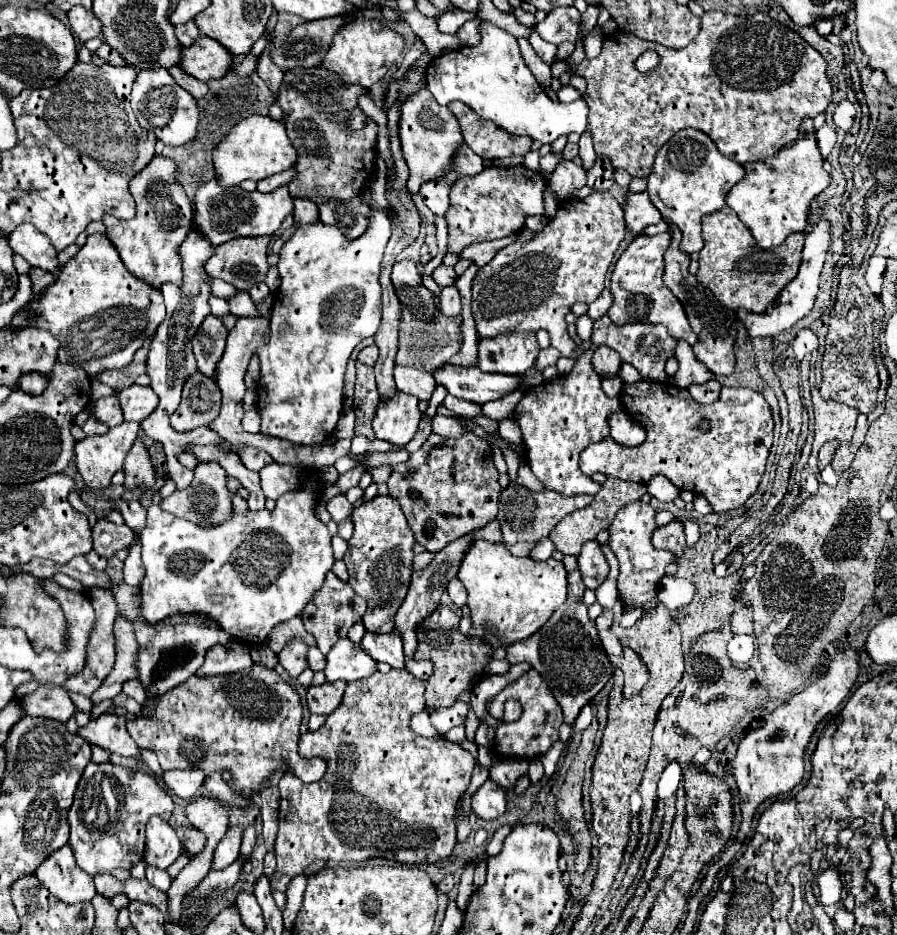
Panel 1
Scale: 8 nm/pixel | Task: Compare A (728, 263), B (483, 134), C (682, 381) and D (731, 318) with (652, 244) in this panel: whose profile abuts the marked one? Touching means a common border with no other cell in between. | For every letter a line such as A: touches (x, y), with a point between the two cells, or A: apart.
A: apart
B: apart
C: touches (685, 341)
D: touches (673, 293)

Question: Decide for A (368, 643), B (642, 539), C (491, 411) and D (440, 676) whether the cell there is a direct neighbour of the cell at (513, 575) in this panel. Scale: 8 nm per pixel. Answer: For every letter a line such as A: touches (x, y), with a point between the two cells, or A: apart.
A: apart
B: apart
C: apart
D: touches (481, 641)

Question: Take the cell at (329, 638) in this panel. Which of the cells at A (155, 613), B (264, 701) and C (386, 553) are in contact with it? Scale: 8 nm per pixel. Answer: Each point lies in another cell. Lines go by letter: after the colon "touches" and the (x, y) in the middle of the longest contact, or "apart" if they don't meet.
A: touches (315, 591)
B: apart
C: touches (361, 598)

